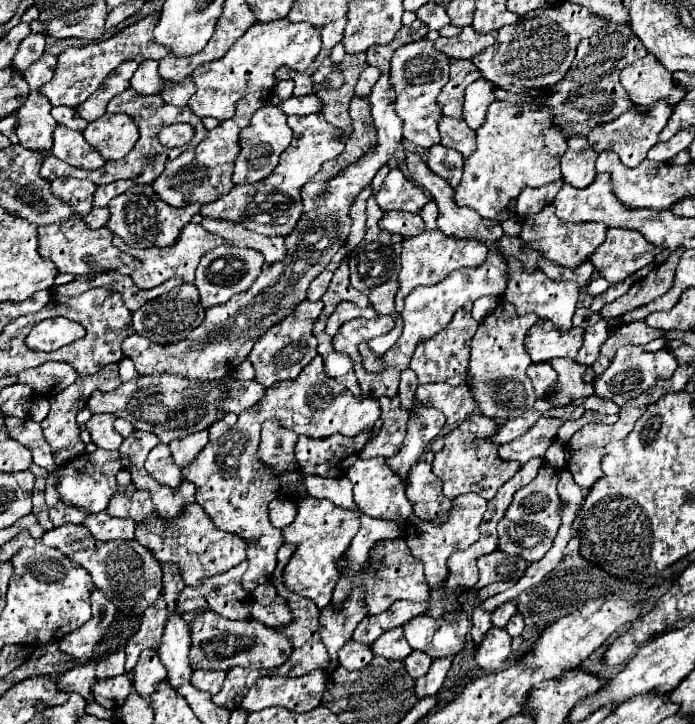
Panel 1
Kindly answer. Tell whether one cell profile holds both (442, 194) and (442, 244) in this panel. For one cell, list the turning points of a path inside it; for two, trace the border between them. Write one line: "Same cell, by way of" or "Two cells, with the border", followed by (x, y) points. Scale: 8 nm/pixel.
Two cells, with the border (433, 200), (437, 203), (439, 209), (437, 224), (444, 232), (444, 235), (477, 239), (485, 243), (489, 248)

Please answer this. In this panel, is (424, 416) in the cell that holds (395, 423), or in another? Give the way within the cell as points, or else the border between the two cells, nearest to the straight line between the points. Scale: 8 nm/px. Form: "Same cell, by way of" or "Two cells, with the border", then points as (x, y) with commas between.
Two cells, with the border (387, 460), (390, 457), (396, 455), (396, 453), (398, 453), (401, 444), (404, 442), (408, 421), (411, 419), (411, 410)

